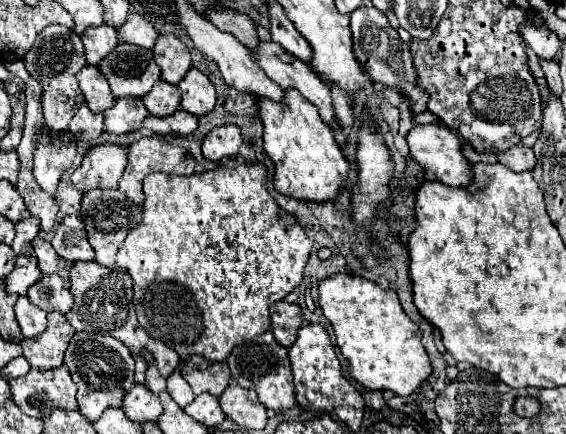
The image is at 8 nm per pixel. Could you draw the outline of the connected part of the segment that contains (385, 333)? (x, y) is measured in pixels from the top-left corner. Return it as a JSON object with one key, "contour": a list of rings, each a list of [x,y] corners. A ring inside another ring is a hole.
{"contour":[[[337,272],[337,274],[321,280],[319,306],[325,314],[325,318],[333,324],[333,330],[337,336],[337,346],[341,348],[341,354],[347,358],[347,362],[351,366],[349,374],[367,390],[391,390],[397,396],[409,396],[431,374],[431,362],[421,344],[419,326],[403,312],[395,292],[383,290],[377,284],[373,284],[371,280],[365,280],[361,276]]]}

